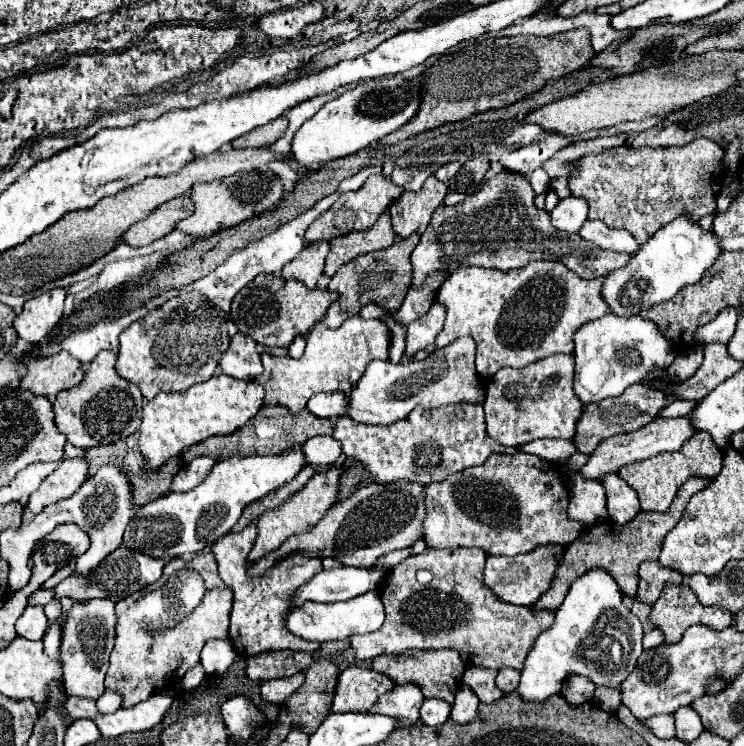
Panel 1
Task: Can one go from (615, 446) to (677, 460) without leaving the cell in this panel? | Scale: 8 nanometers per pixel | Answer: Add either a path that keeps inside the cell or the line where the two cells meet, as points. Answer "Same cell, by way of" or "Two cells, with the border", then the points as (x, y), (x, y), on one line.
Two cells, with the border (617, 473), (620, 467), (624, 465), (649, 459), (660, 453), (677, 451), (692, 437), (695, 430)

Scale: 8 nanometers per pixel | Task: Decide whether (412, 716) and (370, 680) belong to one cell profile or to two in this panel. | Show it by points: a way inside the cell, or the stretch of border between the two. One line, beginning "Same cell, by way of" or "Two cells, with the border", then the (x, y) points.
Two cells, with the border (367, 712), (368, 709), (372, 708), (372, 705), (376, 704), (379, 696), (391, 691), (395, 686)

